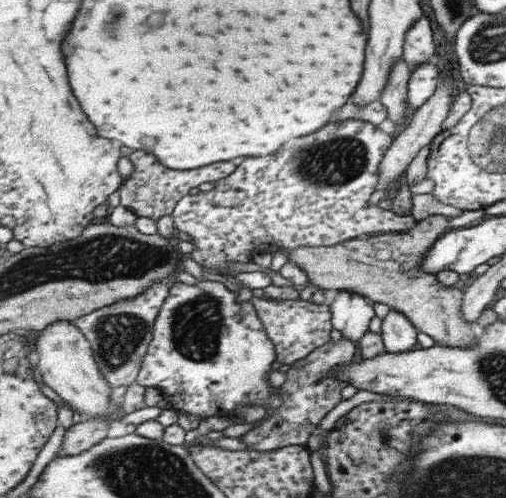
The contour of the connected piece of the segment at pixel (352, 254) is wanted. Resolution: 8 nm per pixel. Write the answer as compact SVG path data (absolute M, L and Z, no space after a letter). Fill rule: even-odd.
M431 215L427 219L419 221L416 227L405 233L378 233L378 235L366 239L354 239L340 245L314 248L302 247L290 251L288 262L294 262L306 271L309 283L322 290L350 290L366 296L371 303L386 304L392 310L406 314L413 324L429 336L432 336L438 345L446 347L474 347L476 337L470 330L470 323L462 317L462 296L464 293L455 286L444 287L434 273L422 271L421 265L425 261L426 254L432 250L432 246L438 242L440 235L449 228L451 218L445 215Z

